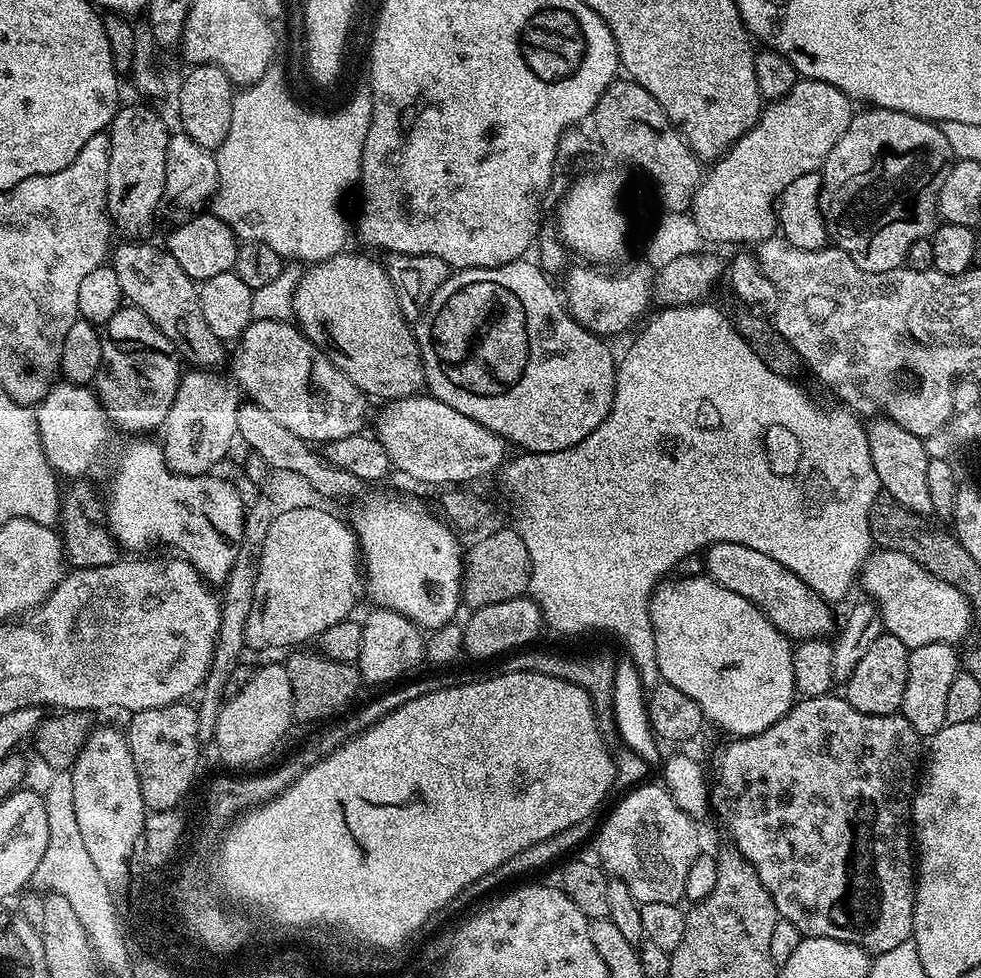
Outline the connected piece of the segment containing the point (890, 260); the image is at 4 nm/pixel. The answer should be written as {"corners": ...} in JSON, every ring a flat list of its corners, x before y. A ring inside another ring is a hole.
{"corners":[[869,107,864,111,868,112,857,111,853,115,846,134,838,138,838,146,834,146,826,158,820,209,824,211,824,221,835,247,850,254,862,270,889,272,907,261,914,242,929,239,937,227,938,190,942,190,942,182,946,182,954,157,939,123,889,108]]}

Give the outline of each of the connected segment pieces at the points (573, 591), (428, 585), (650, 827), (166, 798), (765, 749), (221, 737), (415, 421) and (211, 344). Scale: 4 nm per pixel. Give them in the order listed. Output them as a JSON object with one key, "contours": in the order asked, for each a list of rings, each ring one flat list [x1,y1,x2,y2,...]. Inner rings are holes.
{"contours":[[[701,302,695,306,668,306,663,309,661,316,656,316,652,321,649,319,643,325,644,333,633,342,625,354,624,360,619,361,616,370,616,389,614,390,614,402,610,406,610,414,606,414,606,418,602,422,602,426,598,426,598,430,594,430,590,434,586,434,586,438,582,438,582,442,578,442,574,446,570,446,566,450,558,450,557,452,524,452,516,454,516,456,507,461,499,469,500,484,504,487,506,495,512,499,512,504,516,507,516,523,520,536,530,554,530,566,532,567,532,577,530,578,528,592,531,599,535,600,540,607,541,614,544,615,545,625,556,632,609,632,612,636,617,636,624,643,623,650,626,656,633,660,634,666,637,667,638,676,641,679,645,689,652,689,655,684,661,683,660,671,658,670,658,654,654,646,654,630,650,622,650,614,648,613,648,604,652,600,652,591,656,588,661,578,667,577,669,573,675,569,676,564,680,563,682,558,687,555,696,556,701,550,707,549,709,544,717,544,718,542,738,542,738,546,750,546,750,550,758,550,761,554,774,558,774,562,778,562,781,566,786,566,786,570,790,570,794,574,798,574,798,578,802,578,802,582,806,582,806,586,810,586,810,590,814,590,823,600,829,602,837,602,848,591,851,590,852,584,857,583,858,573,864,567,864,561,868,559,873,551,872,531,870,530,870,514,872,508,876,505,878,497,881,495,880,479,878,478,878,470,874,470,874,461,870,458,870,442,868,441,868,429,862,423,859,415,853,414,848,410,840,410,844,412,823,412,798,385,795,379,789,378,785,373,770,370,770,366,766,366,766,362,762,362,762,358,758,358,758,354,754,354,754,350,748,345,748,341,743,340,740,331,737,330,735,323,731,319,728,320,716,308,711,308,708,302]],[[376,492,373,496,365,495,359,501,360,509,353,514,352,520,350,519,350,527,356,533,360,542,360,554,362,557,362,568,366,573,366,596,369,596,373,601,373,605,382,608,393,608,396,612,401,612,406,618,413,620,415,624,419,624,421,629,435,630,442,627,444,624,451,624,457,619,456,611,462,608,461,597,461,577,464,570,464,559,462,555,462,548,456,541,457,533,439,515,431,516,422,505,416,500,407,500,404,496,399,496,396,492]],[[644,782,633,787,628,796,608,817,600,828,600,837,596,840,596,852,599,863,605,873,615,879,626,882,630,886,630,894,641,904,670,903,679,905,685,899,686,877,690,874,690,866,702,854,700,848,700,832,697,821,685,814,670,798,670,794,659,783]],[[191,703,167,704,161,708,147,708,131,713,132,720,126,727,130,754,134,754,134,766,138,770,138,782,142,786,145,809,152,812,170,811,177,807,179,800,192,788,196,780,196,767,201,767,198,738,197,709]],[[829,694,827,696,809,696,800,698,793,703,792,709,782,718,778,718,778,722,774,722,774,726,770,726,766,730,762,730,753,736,741,736,731,741,724,748,724,753,720,756,720,765,717,766,716,772,720,775,720,788,724,791,726,799,732,803,732,817,728,820,728,828,732,831,731,843,737,852,746,857,746,859,758,870,758,878,762,878,762,886,766,886,766,890,770,890,770,898,774,898,774,906,776,907,779,919,794,922,794,926,798,926,798,930,804,936,821,936,822,938,838,938,842,942,850,942,863,948,869,954,879,954,882,952,893,950,894,946,899,946,902,942,906,942,912,934,912,923,914,922,914,910,916,909,916,874,917,869,914,867,914,832,910,827,912,822,912,797,918,788,918,772,916,776,916,763,921,763,922,748,920,752,920,737,914,730,914,726,910,726,910,722,906,722,906,718,899,714,894,716,871,716,870,714,862,714,858,710,854,710,854,706,850,706,850,702,844,699,840,694]],[[283,663,264,664,253,671,242,690,231,693,220,707,216,728,216,749,224,764,244,768,272,752,272,747,294,724,290,674]],[[430,394,407,396,404,400,390,400,383,405,380,417,376,420,374,435,382,442,386,454,392,460,395,471,405,472,412,480,421,480,424,484,448,484,444,486,464,486,467,480,480,480,497,471,505,463,504,448,506,442,498,434,486,430,474,418,458,414,454,406,434,399]],[[148,242,117,243,110,256,110,267,118,274,118,286,122,286,125,301,131,307,142,310,162,334,166,334,169,342,175,346,177,353,189,365,200,370,212,370,216,364,225,363,225,341,220,340,214,330,210,330,210,322,206,322,206,314,202,314,202,302,197,281,191,280,174,262,174,258,163,247,155,248]]]}

